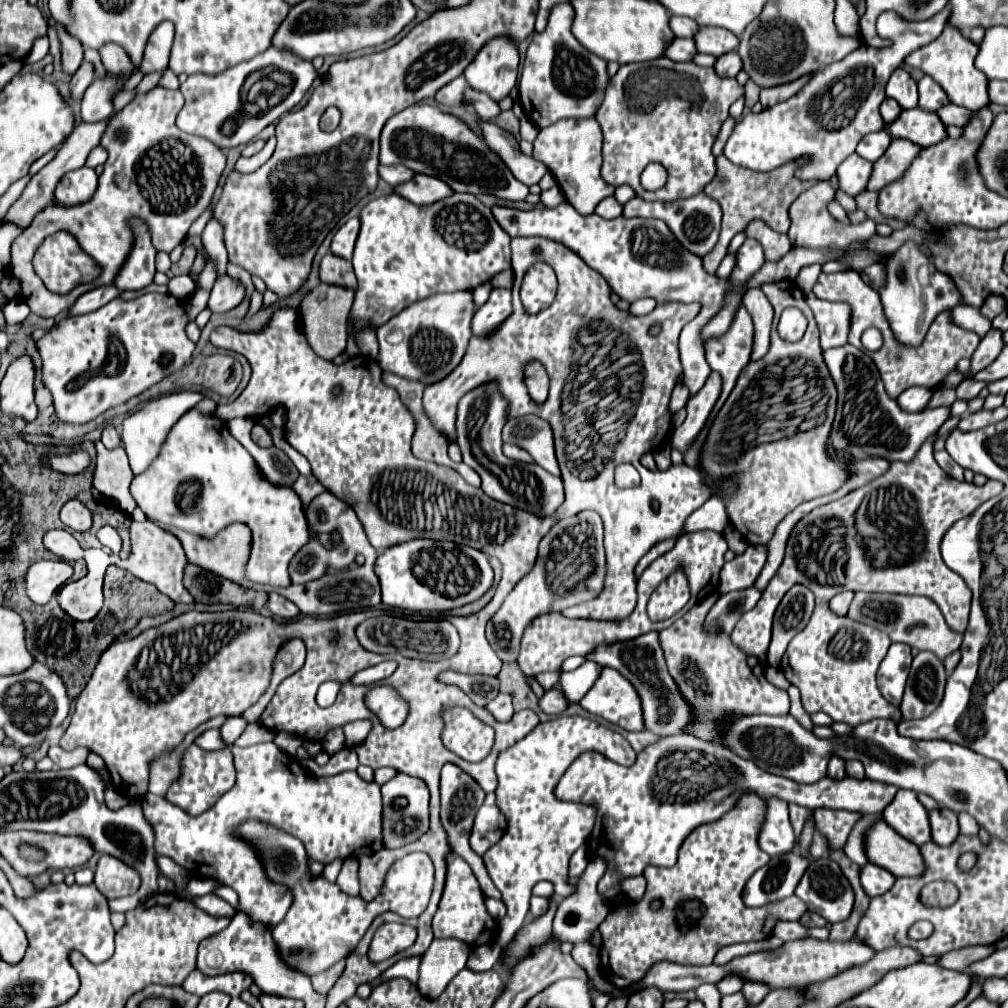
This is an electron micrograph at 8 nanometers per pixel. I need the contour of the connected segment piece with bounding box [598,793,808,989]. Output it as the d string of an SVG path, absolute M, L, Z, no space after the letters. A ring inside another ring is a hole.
M744 793L730 809L714 823L700 825L694 829L682 843L678 851L678 861L674 867L654 867L649 865L644 870L647 881L646 895L638 903L630 903L624 897L612 899L612 913L598 927L602 933L602 969L608 981L612 981L618 989L630 987L644 979L652 965L660 961L672 961L680 965L708 965L712 963L718 949L734 943L762 941L772 935L778 921L798 921L808 907L793 894L792 897L770 903L764 907L746 907L742 901L742 889L746 881L752 877L756 869L768 863L768 855L756 845L756 833L760 831L760 813L764 811L764 801L754 797L754 793ZM658 899L662 907L652 909L652 901Z

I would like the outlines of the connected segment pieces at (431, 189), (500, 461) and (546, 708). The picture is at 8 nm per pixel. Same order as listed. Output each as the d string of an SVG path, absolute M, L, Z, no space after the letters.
M414 175L410 181L396 185L394 193L400 197L406 197L416 205L432 205L452 195L452 191L448 189L448 185L444 185L444 181L436 177L424 177L424 175Z
M496 381L478 385L460 399L456 415L456 443L462 451L464 463L470 465L480 475L482 491L488 497L530 513L540 515L554 513L564 501L562 479L548 473L536 463L518 463L514 459L504 457L500 431L506 425L506 415L508 415L508 401L500 393Z
M550 689L546 691L540 699L538 699L538 705L540 709L546 713L546 715L558 715L566 709L566 701L564 701L564 695L562 691L558 689Z

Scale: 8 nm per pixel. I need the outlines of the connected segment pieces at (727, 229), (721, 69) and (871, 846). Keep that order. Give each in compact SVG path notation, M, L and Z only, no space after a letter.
M720 155L716 159L716 177L706 185L706 193L708 197L716 199L724 211L722 217L722 231L720 231L720 239L716 243L716 247L704 257L704 269L708 269L708 273L716 273L720 261L728 255L728 245L732 241L732 237L740 231L746 229L746 225L754 219L764 221L766 225L770 225L770 229L778 231L778 233L788 233L788 225L790 225L790 217L788 217L788 209L792 205L792 201L802 193L802 189L812 187L814 183L808 181L800 181L790 173L784 173L784 167L770 171L770 173L760 173L760 171L752 171L752 169L744 169L738 165L732 165L724 155Z
M736 51L720 55L714 63L714 71L718 73L718 77L736 77L736 73L740 69L742 69L742 65L740 65L740 57Z
M882 819L874 821L864 833L864 853L868 861L884 867L896 877L916 877L924 871L918 847L892 831Z

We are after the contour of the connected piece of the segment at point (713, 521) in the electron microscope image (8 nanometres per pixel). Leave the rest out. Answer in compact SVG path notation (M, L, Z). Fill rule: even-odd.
M712 497L708 499L702 505L702 507L696 509L684 523L684 533L690 533L690 531L716 531L716 533L722 533L724 527L728 523L728 517L726 517L726 511L724 511L724 503L720 497Z

